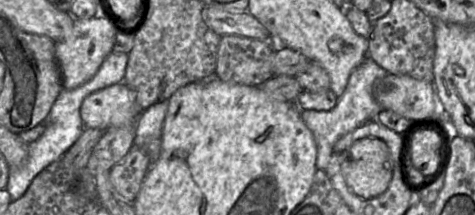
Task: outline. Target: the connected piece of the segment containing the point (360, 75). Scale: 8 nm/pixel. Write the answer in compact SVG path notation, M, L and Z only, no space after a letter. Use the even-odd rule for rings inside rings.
M371 57L352 70L343 94L337 98L336 105L329 111L301 110L301 118L312 132L316 147L316 168L324 170L333 153L333 146L338 139L368 121L376 121L376 116L383 110L372 95L375 80L383 78L388 72L376 64Z

